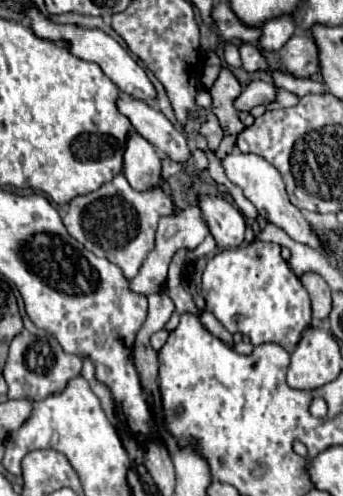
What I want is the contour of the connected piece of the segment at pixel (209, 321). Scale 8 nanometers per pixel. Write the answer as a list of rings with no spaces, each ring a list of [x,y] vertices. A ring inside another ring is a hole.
[[[203,312],[199,320],[201,320],[201,324],[203,324],[203,326],[213,334],[213,336],[217,336],[219,340],[223,340],[229,348],[233,346],[233,336],[231,336],[231,334],[229,334],[229,332],[227,332],[227,330],[225,330],[217,320],[215,320],[215,316],[211,316],[209,312]]]

